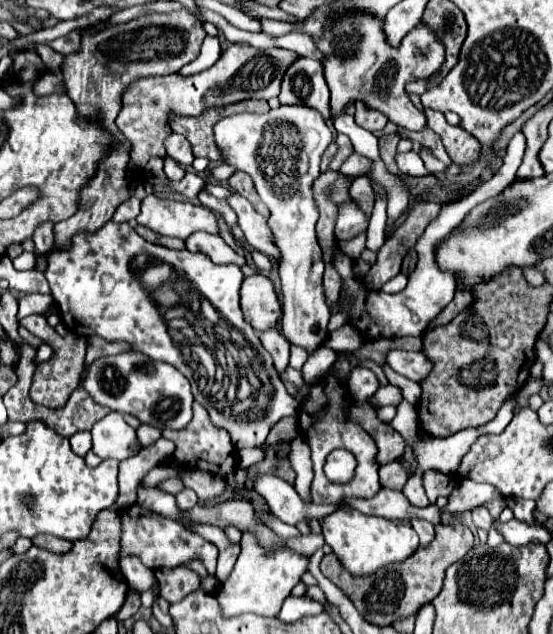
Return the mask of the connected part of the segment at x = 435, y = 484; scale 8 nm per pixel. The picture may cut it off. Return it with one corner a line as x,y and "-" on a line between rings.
426,471
422,485
424,485
424,491
426,491
430,503
436,503
440,491
452,491
452,487
454,487
450,477
440,471

